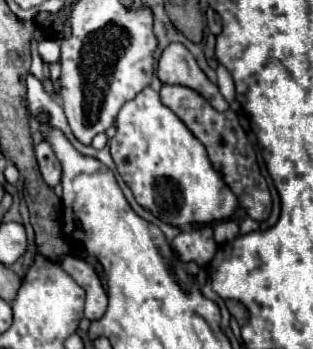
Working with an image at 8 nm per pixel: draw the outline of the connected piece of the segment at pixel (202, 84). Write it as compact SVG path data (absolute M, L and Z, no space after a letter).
M169 44L163 50L157 62L157 78L163 84L187 84L189 88L195 88L215 110L229 110L229 104L225 98L221 98L219 88L213 86L213 82L203 74L183 44Z

